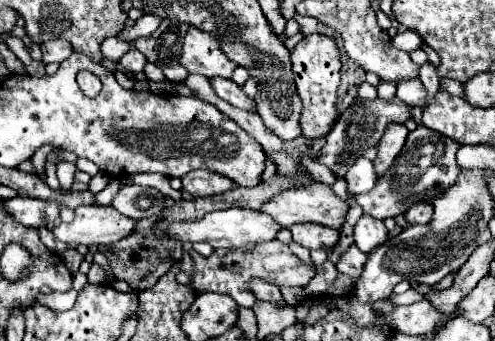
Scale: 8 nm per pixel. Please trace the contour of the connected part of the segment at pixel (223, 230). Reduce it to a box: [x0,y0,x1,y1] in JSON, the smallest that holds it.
[168,207,282,249]

